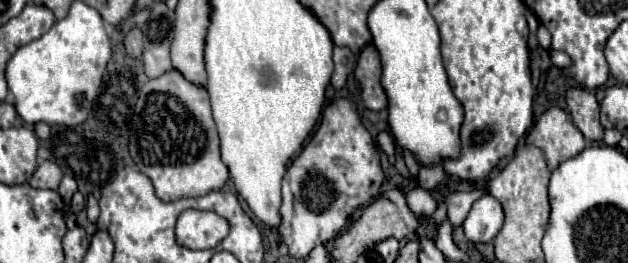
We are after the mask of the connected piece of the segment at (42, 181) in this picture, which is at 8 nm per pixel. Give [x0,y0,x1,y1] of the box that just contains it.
[29,160,63,190]

